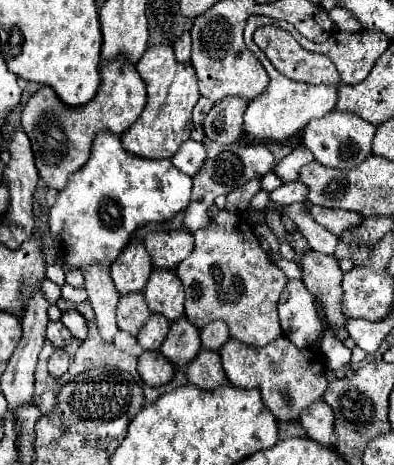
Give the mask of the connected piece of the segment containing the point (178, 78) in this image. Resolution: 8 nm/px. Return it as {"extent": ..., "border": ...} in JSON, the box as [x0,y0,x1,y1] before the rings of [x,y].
{"extent":[121,46,199,158],"border":[[[155,46],[149,48],[143,58],[137,62],[137,72],[147,84],[147,106],[139,120],[121,134],[121,144],[127,152],[139,158],[171,158],[179,150],[179,146],[189,140],[193,122],[191,110],[199,100],[197,76],[191,64],[179,64],[175,60],[171,46]]]}

